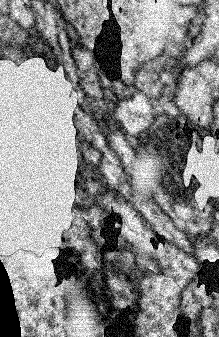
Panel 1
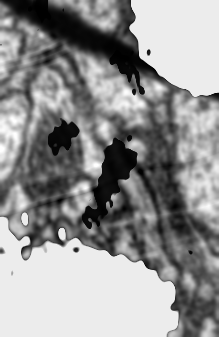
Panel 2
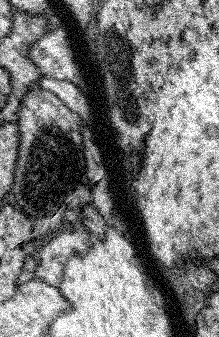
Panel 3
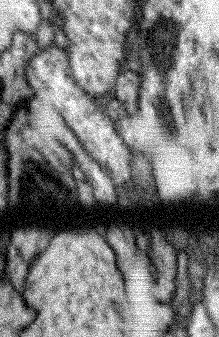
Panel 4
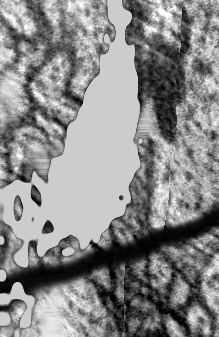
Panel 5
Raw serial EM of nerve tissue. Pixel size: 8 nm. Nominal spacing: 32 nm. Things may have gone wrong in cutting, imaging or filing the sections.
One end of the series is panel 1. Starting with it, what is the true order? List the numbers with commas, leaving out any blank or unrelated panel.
1, 5, 3, 4, 2

